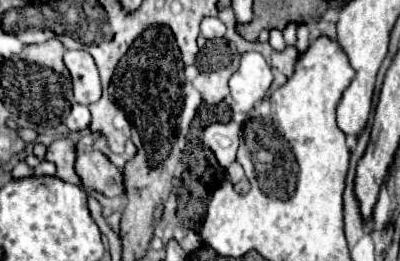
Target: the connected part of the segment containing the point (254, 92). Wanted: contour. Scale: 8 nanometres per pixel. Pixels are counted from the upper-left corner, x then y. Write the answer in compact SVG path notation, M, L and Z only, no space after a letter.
M256 51L244 53L240 67L230 79L230 95L226 103L236 113L248 113L252 107L262 101L272 85L272 71L264 57Z

